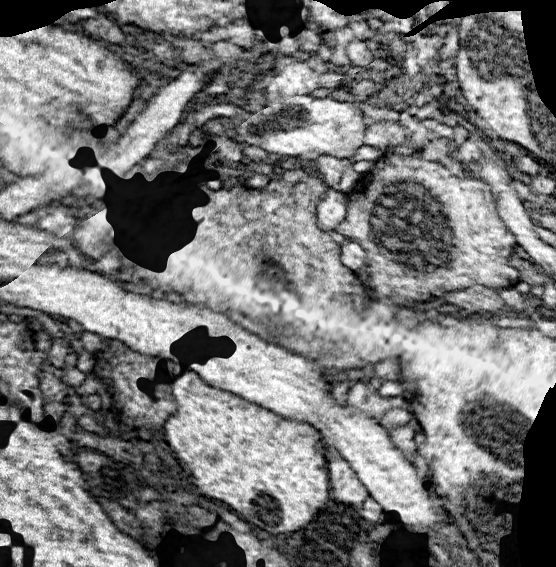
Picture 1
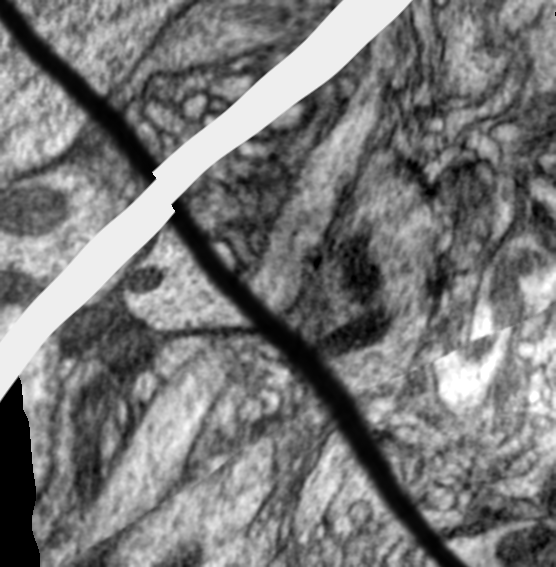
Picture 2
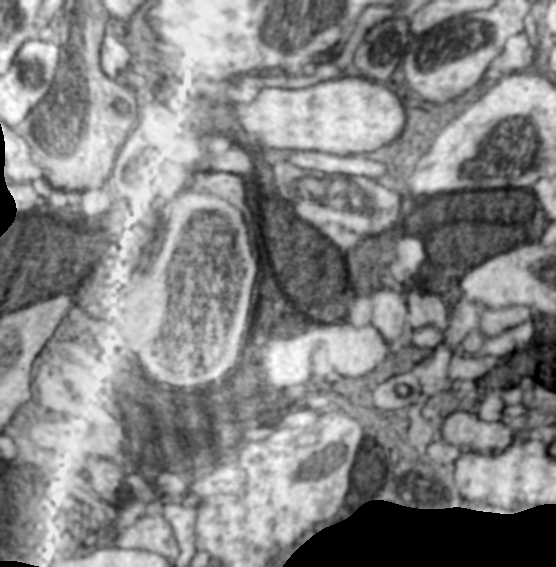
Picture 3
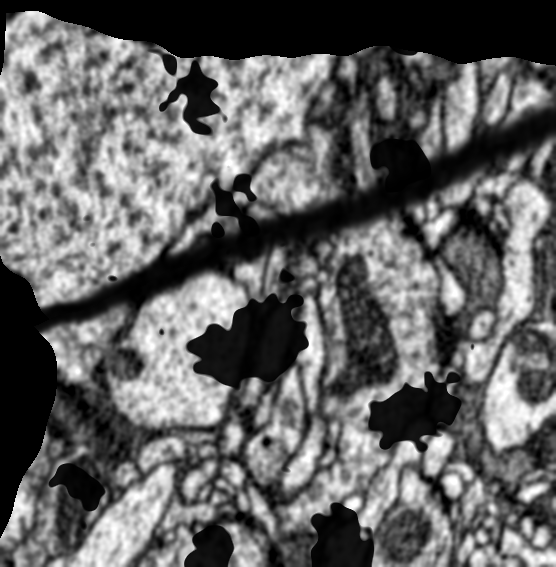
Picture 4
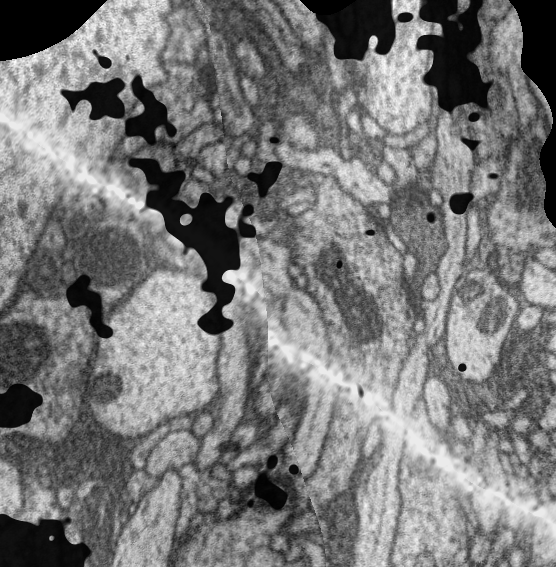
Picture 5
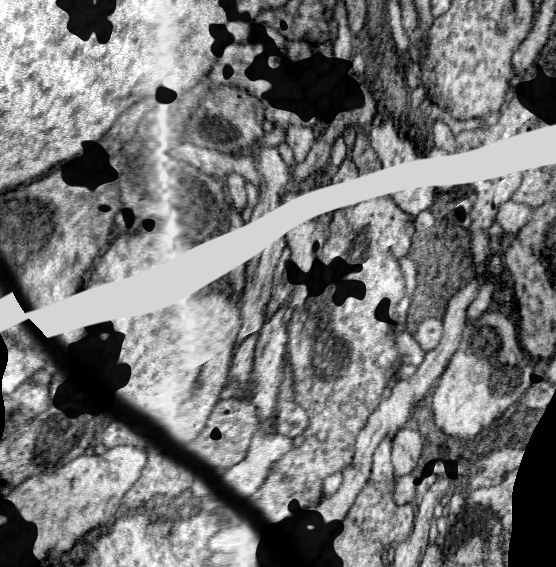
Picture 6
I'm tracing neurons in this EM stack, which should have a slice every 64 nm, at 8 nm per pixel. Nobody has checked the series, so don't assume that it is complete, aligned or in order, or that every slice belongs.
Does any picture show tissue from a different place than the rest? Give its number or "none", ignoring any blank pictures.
3

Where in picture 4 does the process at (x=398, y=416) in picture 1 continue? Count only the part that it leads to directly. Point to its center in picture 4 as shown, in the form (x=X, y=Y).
(x=219, y=497)

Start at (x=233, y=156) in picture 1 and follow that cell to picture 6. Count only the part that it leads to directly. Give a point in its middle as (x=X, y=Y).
(x=427, y=334)

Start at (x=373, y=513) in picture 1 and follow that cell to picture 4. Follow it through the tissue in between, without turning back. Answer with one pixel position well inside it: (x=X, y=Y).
(x=126, y=472)

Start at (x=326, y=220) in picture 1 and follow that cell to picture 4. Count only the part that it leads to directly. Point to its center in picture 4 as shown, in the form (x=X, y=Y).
(x=439, y=447)

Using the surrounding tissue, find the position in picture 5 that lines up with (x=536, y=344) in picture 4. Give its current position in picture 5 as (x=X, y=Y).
(x=476, y=294)

